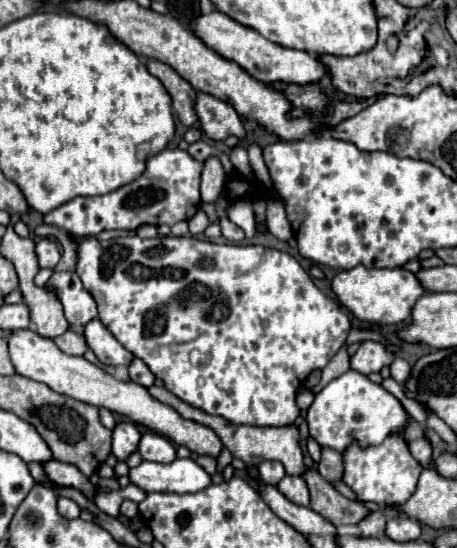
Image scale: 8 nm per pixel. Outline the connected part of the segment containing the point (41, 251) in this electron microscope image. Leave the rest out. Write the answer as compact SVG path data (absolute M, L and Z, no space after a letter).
M40 239L36 243L36 259L40 269L54 269L60 261L60 249L52 239Z

